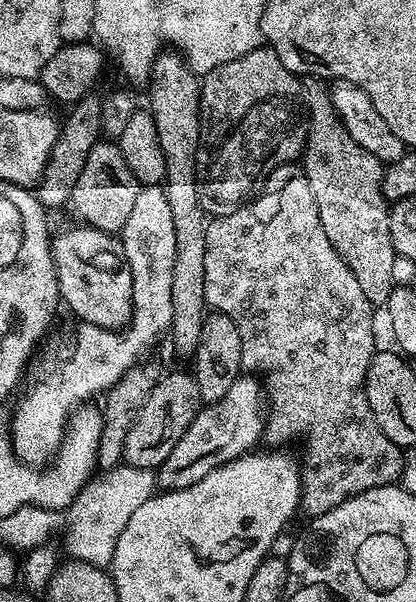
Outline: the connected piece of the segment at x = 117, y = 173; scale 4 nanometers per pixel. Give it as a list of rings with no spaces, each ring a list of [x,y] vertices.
[[[100,140],[88,152],[88,160],[84,164],[84,172],[80,172],[80,180],[76,180],[76,188],[72,188],[69,205],[79,214],[85,225],[96,228],[105,234],[117,235],[128,224],[128,216],[136,204],[136,196],[140,183],[136,176],[126,167],[122,150],[113,141]]]

